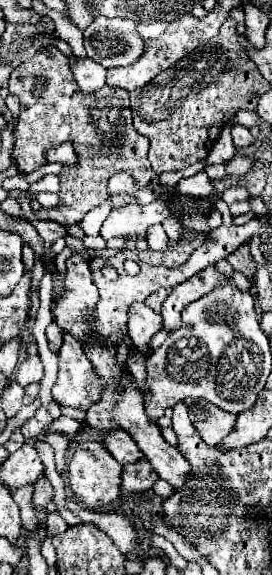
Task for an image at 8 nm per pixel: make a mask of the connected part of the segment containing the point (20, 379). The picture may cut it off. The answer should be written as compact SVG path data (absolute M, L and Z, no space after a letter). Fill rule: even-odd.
M28 356L20 366L18 366L18 372L16 372L16 382L20 386L28 386L32 382L40 382L44 376L42 372L42 362L38 356Z

